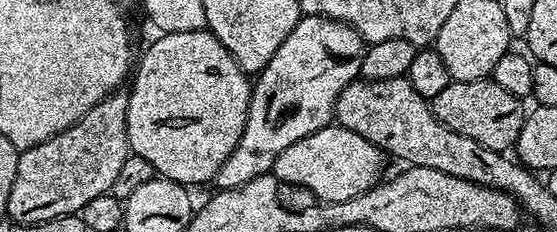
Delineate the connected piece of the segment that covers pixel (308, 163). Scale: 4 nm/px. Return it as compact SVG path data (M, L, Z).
M329 123L314 131L314 135L306 135L306 139L290 143L290 147L278 155L272 172L286 183L308 189L321 201L341 201L375 189L382 177L380 172L384 169L384 160L386 154L377 145L371 145L362 139L362 135L346 127Z

